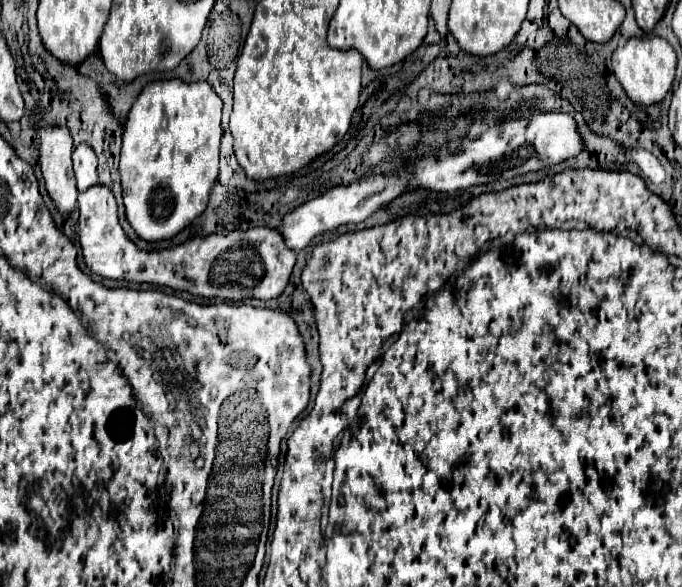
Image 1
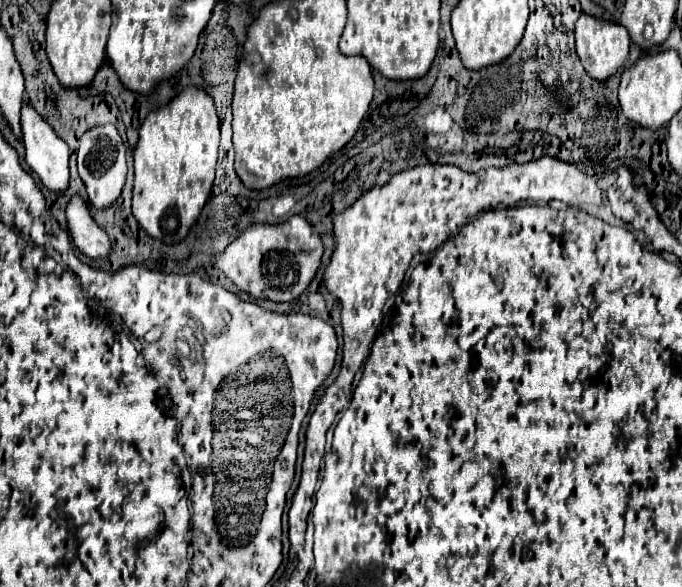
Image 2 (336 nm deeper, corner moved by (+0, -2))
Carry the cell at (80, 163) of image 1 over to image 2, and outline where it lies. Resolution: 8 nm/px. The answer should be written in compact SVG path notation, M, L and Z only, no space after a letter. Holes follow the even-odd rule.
M114 124L94 126L80 138L78 156L78 172L86 186L88 200L94 208L108 208L122 192L126 180L126 158L124 158L124 144Z

